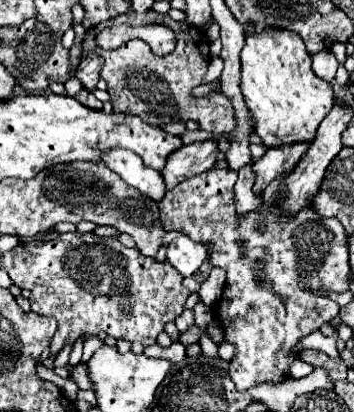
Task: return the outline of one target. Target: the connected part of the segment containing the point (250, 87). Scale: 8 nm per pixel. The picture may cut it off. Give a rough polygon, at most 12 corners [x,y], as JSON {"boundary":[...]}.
{"boundary":[[290,31],[246,35],[242,93],[266,147],[310,143],[334,105]]}

